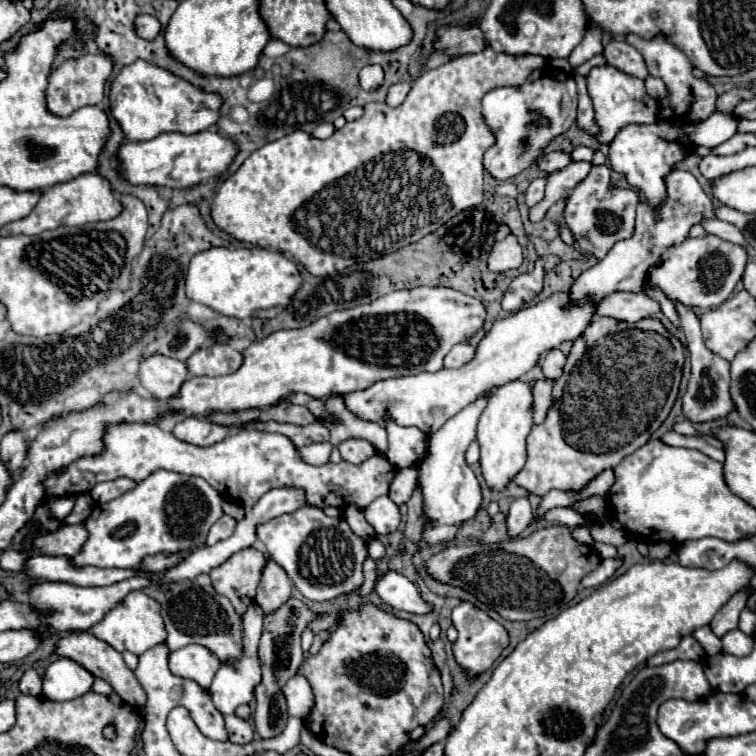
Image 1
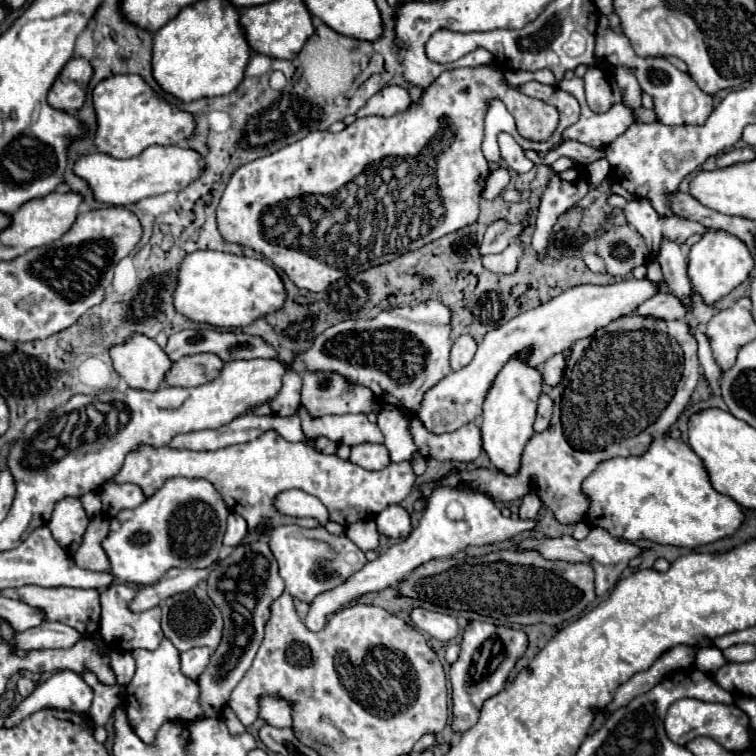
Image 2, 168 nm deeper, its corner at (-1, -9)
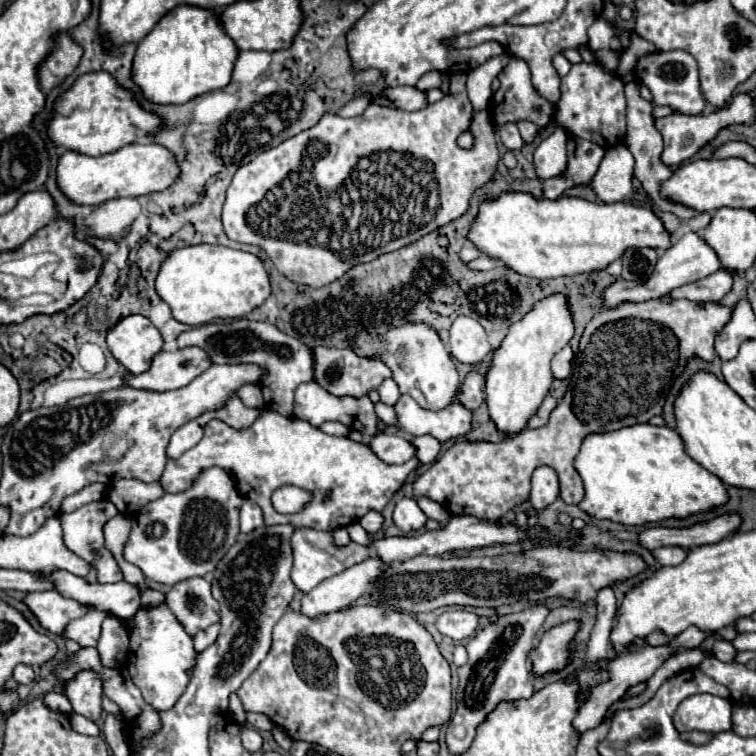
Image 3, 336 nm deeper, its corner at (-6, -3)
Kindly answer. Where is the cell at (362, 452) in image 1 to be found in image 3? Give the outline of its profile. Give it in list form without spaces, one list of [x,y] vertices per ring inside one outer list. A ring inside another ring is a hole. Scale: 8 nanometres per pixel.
[[[381,433],[375,435],[369,443],[375,455],[385,463],[405,463],[415,457],[417,449],[411,439],[403,433]]]

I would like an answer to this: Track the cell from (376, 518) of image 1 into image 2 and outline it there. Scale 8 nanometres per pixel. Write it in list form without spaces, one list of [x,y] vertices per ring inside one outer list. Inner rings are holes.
[[[388,505],[384,511],[376,515],[374,523],[378,527],[378,533],[390,539],[406,539],[412,531],[410,515],[400,505]]]

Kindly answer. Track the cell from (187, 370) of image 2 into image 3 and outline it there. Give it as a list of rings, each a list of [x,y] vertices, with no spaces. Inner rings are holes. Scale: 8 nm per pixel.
[[[185,347],[177,351],[159,351],[151,367],[145,373],[125,373],[123,381],[127,387],[145,391],[171,391],[189,385],[197,375],[209,369],[213,363],[199,347]]]

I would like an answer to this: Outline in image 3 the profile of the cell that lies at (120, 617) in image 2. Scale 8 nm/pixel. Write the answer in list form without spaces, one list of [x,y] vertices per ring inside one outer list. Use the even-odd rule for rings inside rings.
[[[107,497],[99,499],[99,501],[93,501],[93,503],[87,503],[87,505],[83,505],[81,509],[77,509],[73,513],[59,515],[61,525],[63,525],[63,533],[65,533],[65,545],[75,555],[85,559],[97,571],[97,581],[99,583],[117,583],[117,581],[123,579],[119,567],[117,567],[117,561],[113,559],[111,551],[105,547],[105,537],[103,537],[103,525],[109,519],[113,519],[115,515],[119,515],[119,511]]]

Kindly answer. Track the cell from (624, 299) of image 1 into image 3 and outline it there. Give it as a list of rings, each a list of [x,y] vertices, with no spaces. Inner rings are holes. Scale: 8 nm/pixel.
[[[721,269],[697,283],[689,283],[689,285],[673,289],[671,297],[673,299],[689,299],[695,303],[721,301],[729,293],[731,287],[733,287],[733,271]]]

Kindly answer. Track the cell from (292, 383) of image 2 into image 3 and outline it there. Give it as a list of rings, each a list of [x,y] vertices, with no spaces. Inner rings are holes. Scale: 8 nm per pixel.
[[[233,319],[229,323],[207,323],[207,325],[193,327],[185,333],[181,333],[177,343],[179,343],[179,347],[191,347],[191,345],[201,347],[209,355],[209,359],[217,365],[223,365],[223,363],[261,365],[267,371],[265,379],[261,381],[265,407],[271,411],[277,411],[285,417],[293,415],[295,389],[305,381],[313,381],[313,377],[315,377],[313,349],[309,345],[301,343],[299,339],[279,331],[271,323],[249,321],[249,319]]]

